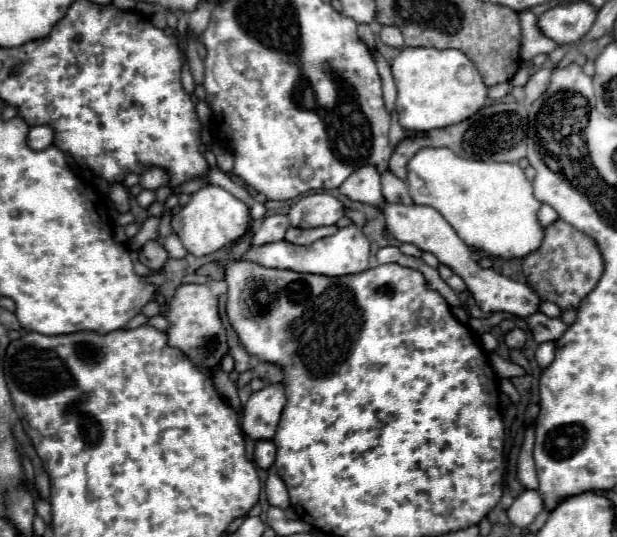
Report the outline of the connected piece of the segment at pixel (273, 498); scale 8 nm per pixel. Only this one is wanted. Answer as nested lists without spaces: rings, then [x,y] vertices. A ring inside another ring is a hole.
[[[271,470],[269,478],[267,478],[267,484],[265,484],[265,490],[267,490],[267,500],[271,506],[277,506],[277,508],[289,508],[289,496],[287,496],[287,488],[283,484],[283,480]]]

